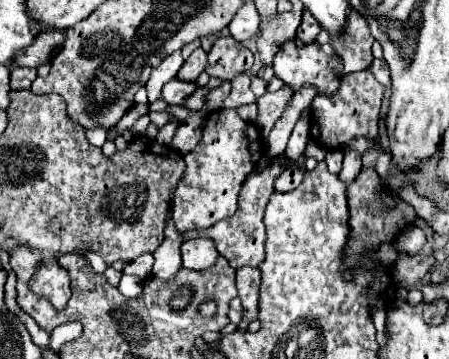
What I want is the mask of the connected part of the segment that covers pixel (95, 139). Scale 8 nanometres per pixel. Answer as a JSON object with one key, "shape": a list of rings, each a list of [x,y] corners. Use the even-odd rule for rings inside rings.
{"shape":[[[101,126],[97,128],[97,130],[87,130],[87,140],[89,140],[89,144],[102,147],[107,138],[107,130]]]}

